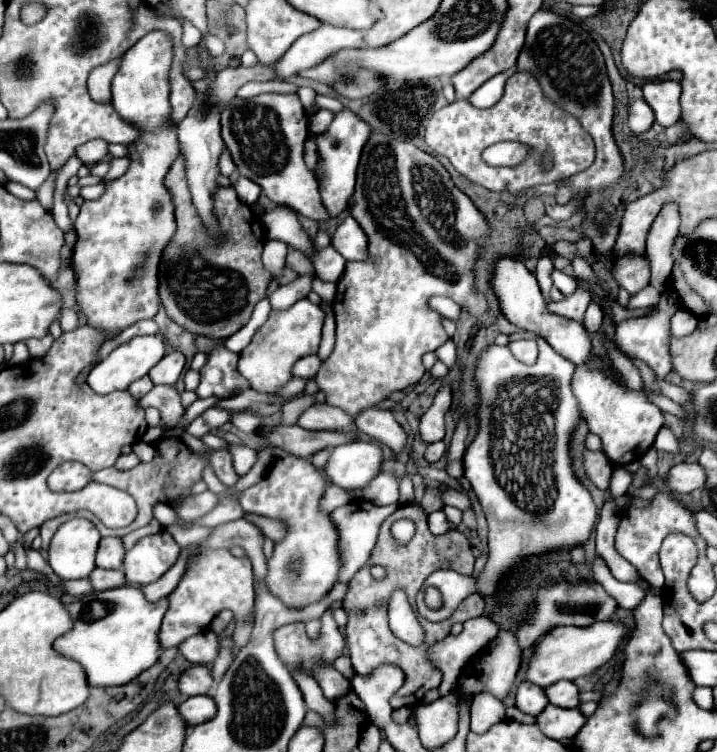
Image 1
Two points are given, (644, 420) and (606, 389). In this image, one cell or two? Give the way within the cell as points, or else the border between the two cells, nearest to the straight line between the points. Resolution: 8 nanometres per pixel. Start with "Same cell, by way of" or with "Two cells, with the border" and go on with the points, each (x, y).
Same cell, by way of (639, 427)

